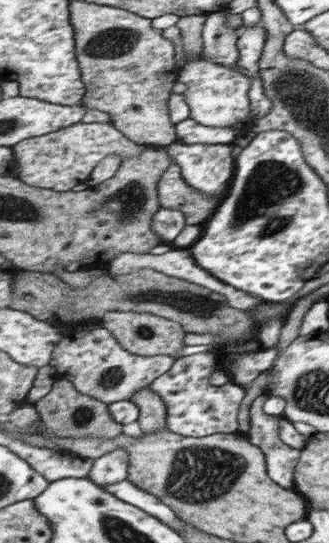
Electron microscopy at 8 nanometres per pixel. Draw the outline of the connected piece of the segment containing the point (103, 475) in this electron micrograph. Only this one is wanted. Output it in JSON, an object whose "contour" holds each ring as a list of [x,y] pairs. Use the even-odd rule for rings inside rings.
{"contour":[[[115,449],[92,462],[88,478],[99,486],[115,484],[128,479],[129,457],[125,449]]]}

